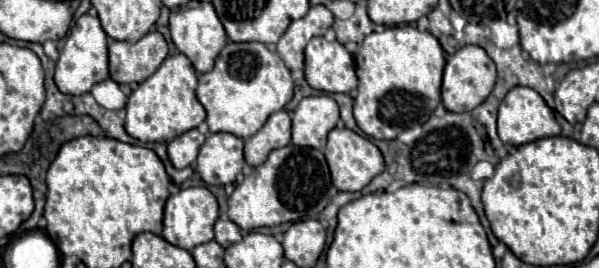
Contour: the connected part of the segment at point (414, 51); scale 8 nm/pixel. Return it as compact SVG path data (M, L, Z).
M413 25L387 27L385 31L375 31L365 37L359 53L355 55L357 65L357 97L353 105L353 115L359 129L375 139L395 139L401 131L415 123L429 121L435 107L441 103L441 77L445 67L445 51L439 41L429 31L419 31Z

